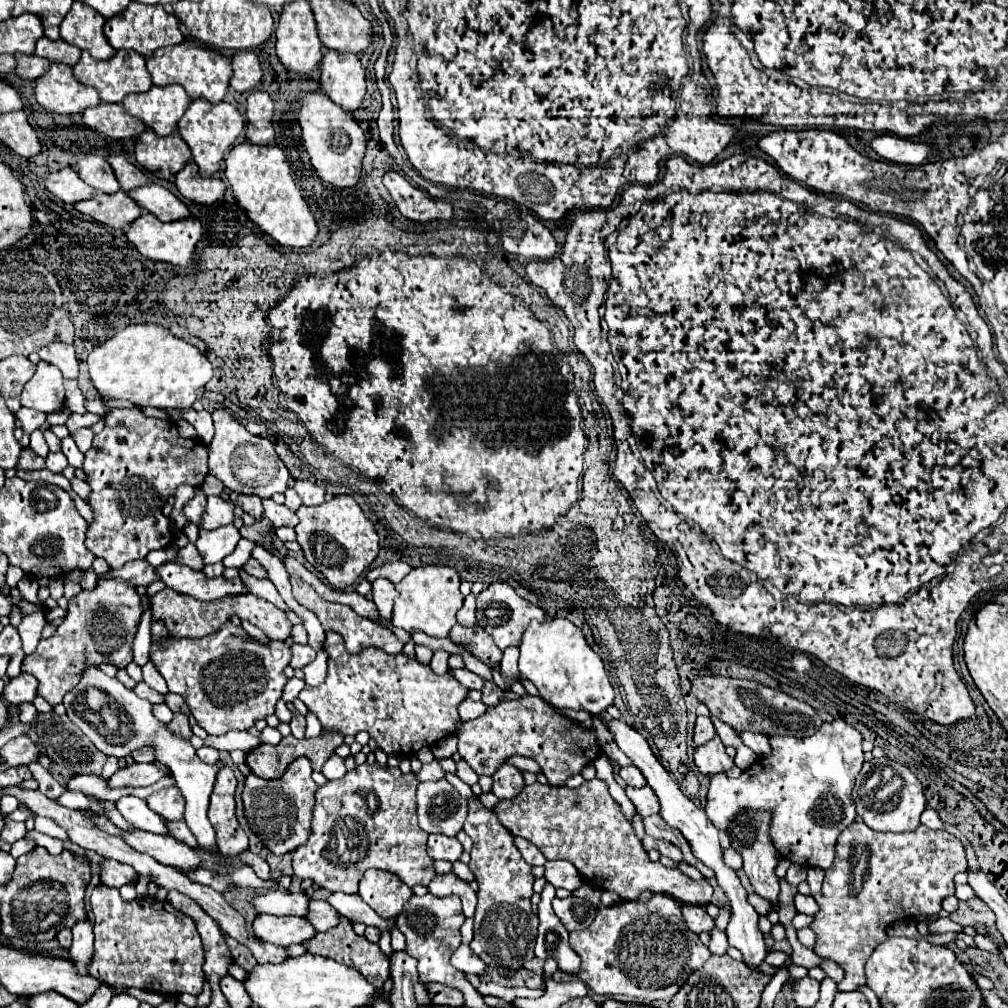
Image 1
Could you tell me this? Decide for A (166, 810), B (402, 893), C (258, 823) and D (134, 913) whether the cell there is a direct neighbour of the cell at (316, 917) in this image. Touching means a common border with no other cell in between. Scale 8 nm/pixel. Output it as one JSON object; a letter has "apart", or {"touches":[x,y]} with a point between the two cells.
{"A":"apart","B":"apart","C":"apart","D":"apart"}

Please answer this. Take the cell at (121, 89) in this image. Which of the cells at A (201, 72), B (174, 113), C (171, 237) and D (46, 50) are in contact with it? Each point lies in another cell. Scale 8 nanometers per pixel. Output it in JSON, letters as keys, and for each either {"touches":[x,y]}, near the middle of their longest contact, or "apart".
{"A":{"touches":[148,71]},"B":{"touches":[136,92]},"C":"apart","D":{"touches":[78,59]}}

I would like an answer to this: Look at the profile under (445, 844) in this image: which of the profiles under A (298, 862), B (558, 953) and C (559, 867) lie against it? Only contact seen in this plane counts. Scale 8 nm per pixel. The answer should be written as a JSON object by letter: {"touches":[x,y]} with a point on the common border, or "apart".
{"A":{"touches":[426,849]},"B":"apart","C":"apart"}

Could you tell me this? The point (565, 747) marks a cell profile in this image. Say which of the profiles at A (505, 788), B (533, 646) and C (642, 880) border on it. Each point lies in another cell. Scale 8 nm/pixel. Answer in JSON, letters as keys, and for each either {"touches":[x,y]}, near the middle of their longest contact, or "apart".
{"A":{"touches":[497,769]},"B":{"touches":[544,699]},"C":{"touches":[556,786]}}

